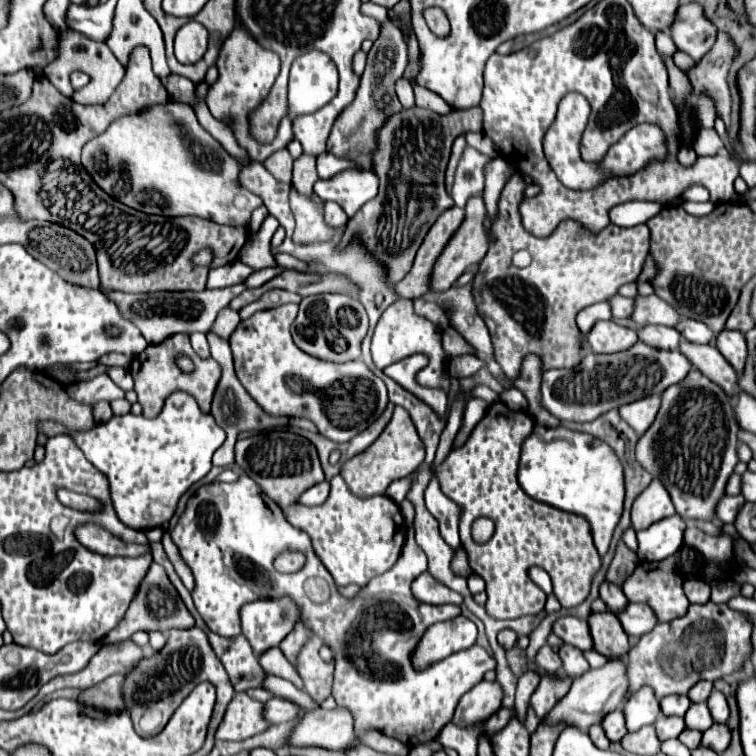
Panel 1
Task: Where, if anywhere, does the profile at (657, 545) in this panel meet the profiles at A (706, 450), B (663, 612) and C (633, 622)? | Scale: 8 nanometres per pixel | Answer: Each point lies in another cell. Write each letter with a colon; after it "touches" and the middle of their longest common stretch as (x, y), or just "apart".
A: touches (681, 517)
B: touches (666, 557)
C: apart

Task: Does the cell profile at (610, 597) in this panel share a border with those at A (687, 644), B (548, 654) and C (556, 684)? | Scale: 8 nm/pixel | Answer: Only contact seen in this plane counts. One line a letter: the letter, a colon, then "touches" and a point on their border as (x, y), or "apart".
A: apart
B: apart
C: apart

